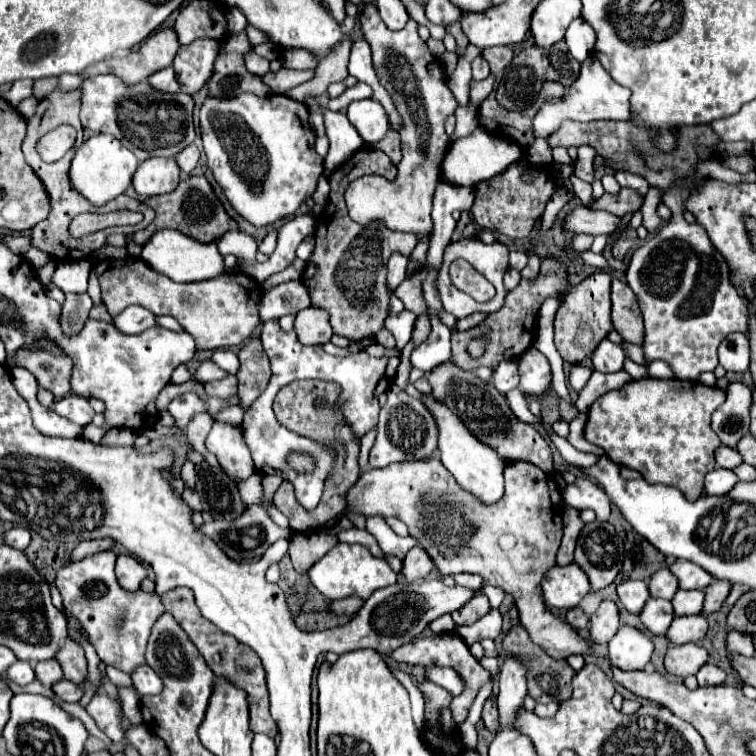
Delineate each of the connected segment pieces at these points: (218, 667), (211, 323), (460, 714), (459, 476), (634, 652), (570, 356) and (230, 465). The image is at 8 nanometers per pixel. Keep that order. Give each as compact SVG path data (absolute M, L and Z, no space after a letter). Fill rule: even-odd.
M174 588L168 590L166 594L162 594L162 604L166 608L166 612L170 612L178 624L184 628L184 632L190 636L192 644L198 648L198 652L204 656L206 664L212 668L212 672L216 676L226 676L232 678L232 682L248 692L248 704L250 704L250 728L252 732L260 732L266 734L270 738L274 738L278 734L276 722L270 716L268 710L268 690L266 690L266 678L264 678L264 668L260 664L260 658L256 656L256 652L252 648L248 648L246 644L238 642L234 636L224 634L220 628L216 628L212 622L208 622L206 618L202 618L196 602L194 602L194 594L190 594L190 590L186 588Z
M128 256L124 260L110 262L110 266L100 274L100 286L102 302L106 304L112 318L132 304L148 308L158 316L174 316L196 340L196 350L216 350L246 344L254 328L262 322L258 302L250 290L240 284L236 274L222 274L222 278L212 278L210 282L178 284L146 266L144 260Z
M456 632L436 634L436 636L430 636L430 638L418 636L418 638L414 638L412 642L400 646L398 650L394 650L392 660L404 662L404 664L420 664L420 666L424 666L424 668L426 668L426 666L434 666L434 664L442 664L442 666L448 666L448 668L456 668L456 670L460 672L462 680L464 680L464 690L462 690L462 694L460 694L460 696L454 696L452 704L450 704L452 718L456 720L456 724L462 724L462 722L466 720L468 710L470 710L470 706L474 704L478 690L480 690L486 682L490 682L490 678L492 678L490 672L484 670L484 668L480 666L480 662L470 654L468 644L462 642L462 638L460 638Z
M413 384L406 386L406 392L410 396L420 398L422 402L426 402L430 406L430 412L434 414L436 422L438 422L438 450L440 450L440 460L446 466L446 470L456 478L456 482L470 492L472 496L476 496L484 506L490 506L494 502L498 502L504 496L504 478L502 478L502 470L504 470L504 462L498 458L498 454L494 454L494 450L490 450L490 446L478 442L478 438L474 438L470 432L466 432L464 424L460 422L458 416L454 416L448 408L444 408L440 402L426 398L422 394L418 394L418 390Z
M620 626L616 636L608 642L610 664L620 670L644 670L652 650L650 638L632 626Z
M598 270L598 272L590 274L588 278L584 278L578 286L574 286L560 300L560 308L558 308L556 320L554 320L554 344L556 344L556 350L560 352L560 356L566 362L574 364L574 362L582 362L584 358L590 358L592 352L596 350L596 346L612 330L614 330L614 326L612 326L612 320L610 320L610 274L604 272L604 270ZM582 324L588 324L588 328L594 334L594 338L588 344L576 340L576 334L578 334Z
M214 422L206 438L206 448L218 458L220 466L228 472L232 480L242 480L256 472L242 426Z

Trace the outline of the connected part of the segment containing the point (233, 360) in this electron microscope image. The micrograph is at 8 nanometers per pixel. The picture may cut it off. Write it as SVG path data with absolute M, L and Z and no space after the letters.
M216 350L210 360L230 374L236 374L236 370L238 370L238 356L230 350Z

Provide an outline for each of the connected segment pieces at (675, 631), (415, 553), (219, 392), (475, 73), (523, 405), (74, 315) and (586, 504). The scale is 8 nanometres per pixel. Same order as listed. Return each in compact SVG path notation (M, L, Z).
M702 614L698 616L686 616L686 618L674 618L666 638L670 644L688 644L688 642L700 642L706 636L708 630L708 622Z
M416 546L408 552L404 558L402 574L408 582L420 582L434 570L434 560L428 556L428 552L422 546Z
M226 376L224 380L212 380L212 382L206 382L204 384L206 392L210 396L218 396L218 398L230 398L236 394L238 390L238 380L236 376Z
M478 56L478 58L472 62L472 80L474 80L474 82L480 82L480 80L488 78L488 74L490 74L488 62L486 62L482 56Z
M511 390L506 394L506 397L512 412L518 419L532 425L542 424L542 418L537 418L538 416L533 415L528 409L524 394L520 390Z
M68 294L66 302L62 304L60 328L66 336L76 336L84 328L88 320L88 312L92 308L92 300L88 294Z
M576 478L576 482L568 484L564 492L564 500L576 510L582 510L582 508L594 510L598 520L610 518L610 498L602 490L602 486L598 486L590 478Z

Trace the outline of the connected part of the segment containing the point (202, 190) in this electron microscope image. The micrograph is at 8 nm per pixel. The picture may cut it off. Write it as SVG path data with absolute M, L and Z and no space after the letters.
M186 176L180 180L180 184L174 192L162 194L162 196L152 196L152 198L144 200L144 204L156 212L156 218L148 228L144 228L132 236L126 236L128 244L136 242L136 244L144 246L152 238L152 234L162 230L162 228L178 230L178 232L182 232L198 242L216 242L226 232L238 228L238 222L224 210L222 202L216 198L212 186L208 184L208 180L204 176Z

